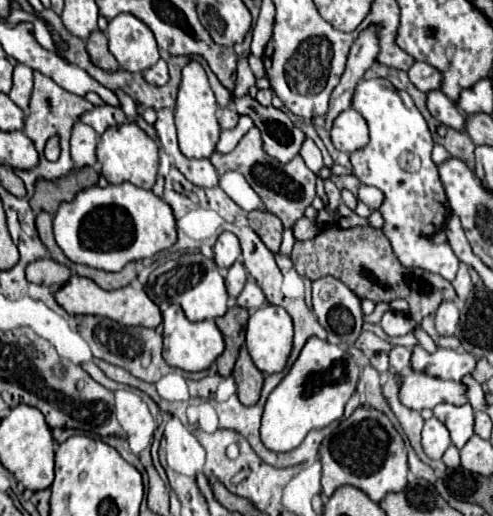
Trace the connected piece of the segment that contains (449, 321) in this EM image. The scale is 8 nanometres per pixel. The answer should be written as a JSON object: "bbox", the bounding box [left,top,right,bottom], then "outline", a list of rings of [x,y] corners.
{"bbox":[435,302,459,336],"outline":[[[445,302],[435,312],[435,330],[439,336],[453,336],[459,324],[459,310],[453,302]]]}

